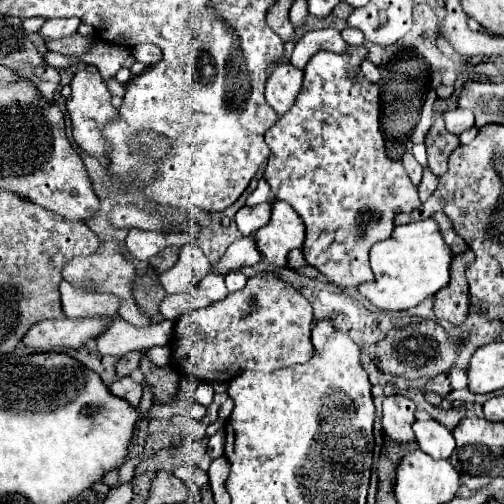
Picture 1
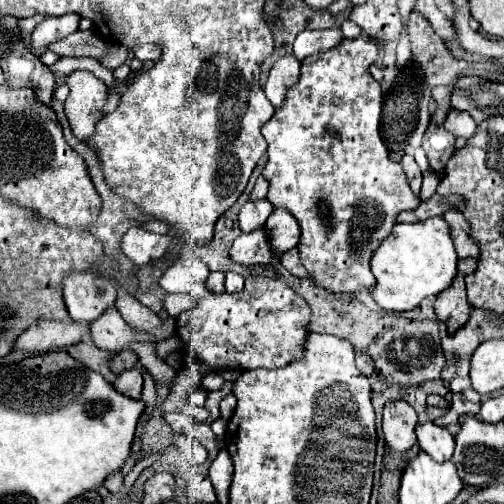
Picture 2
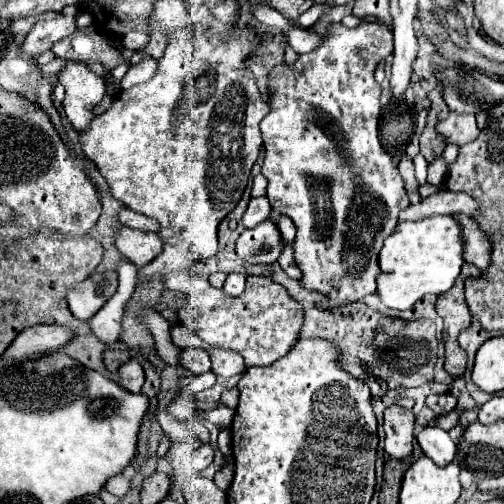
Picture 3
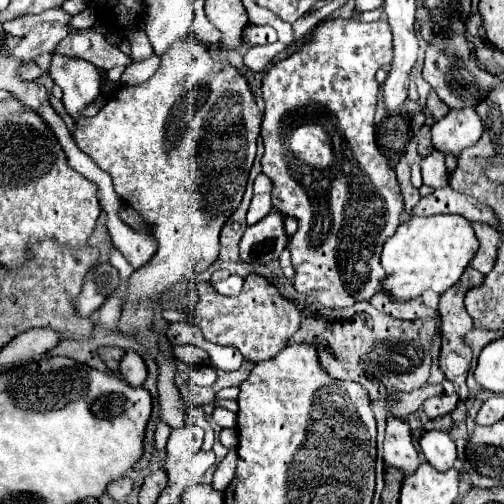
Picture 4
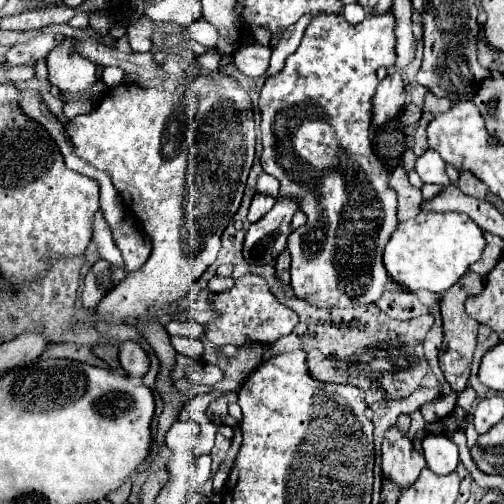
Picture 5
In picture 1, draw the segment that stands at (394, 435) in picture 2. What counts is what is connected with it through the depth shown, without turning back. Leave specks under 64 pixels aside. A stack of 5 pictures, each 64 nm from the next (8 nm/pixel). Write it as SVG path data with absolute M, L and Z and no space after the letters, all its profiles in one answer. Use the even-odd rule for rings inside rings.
M388 396L384 400L384 432L394 442L410 442L414 440L412 422L414 422L414 402L406 396Z

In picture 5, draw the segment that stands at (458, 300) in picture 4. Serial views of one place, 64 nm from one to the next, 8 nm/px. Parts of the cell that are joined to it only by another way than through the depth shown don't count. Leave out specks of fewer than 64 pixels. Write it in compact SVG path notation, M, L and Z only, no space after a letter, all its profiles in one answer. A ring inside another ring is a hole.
M466 272L460 278L460 284L454 284L448 292L444 292L440 300L440 312L442 312L442 324L444 324L444 342L440 348L440 368L444 372L446 382L454 392L464 392L468 386L468 376L470 376L470 364L472 364L472 354L476 346L476 332L478 324L464 312L464 300L484 288L484 278L476 272Z

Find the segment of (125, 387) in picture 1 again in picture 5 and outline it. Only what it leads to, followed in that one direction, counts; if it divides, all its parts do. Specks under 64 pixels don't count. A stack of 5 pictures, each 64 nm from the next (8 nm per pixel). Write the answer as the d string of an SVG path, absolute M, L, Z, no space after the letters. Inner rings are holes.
M136 342L120 346L120 366L130 378L142 378L148 372L148 356Z

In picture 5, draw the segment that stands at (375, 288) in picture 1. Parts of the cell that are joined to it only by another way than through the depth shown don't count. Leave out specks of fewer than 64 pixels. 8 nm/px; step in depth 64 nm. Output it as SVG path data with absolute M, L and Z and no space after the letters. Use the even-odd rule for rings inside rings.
M420 212L416 218L400 222L384 248L384 266L392 282L406 292L422 288L430 292L446 292L464 276L468 266L480 258L484 250L482 230L460 212Z

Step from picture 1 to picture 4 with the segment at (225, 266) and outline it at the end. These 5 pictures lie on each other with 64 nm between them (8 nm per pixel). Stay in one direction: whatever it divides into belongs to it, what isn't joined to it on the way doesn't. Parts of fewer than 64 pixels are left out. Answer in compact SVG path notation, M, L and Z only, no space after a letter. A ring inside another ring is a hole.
M270 212L258 224L248 226L244 230L240 238L242 262L268 264L280 256L280 252L288 244L288 236L284 236L282 220L284 216L280 216L280 212Z

